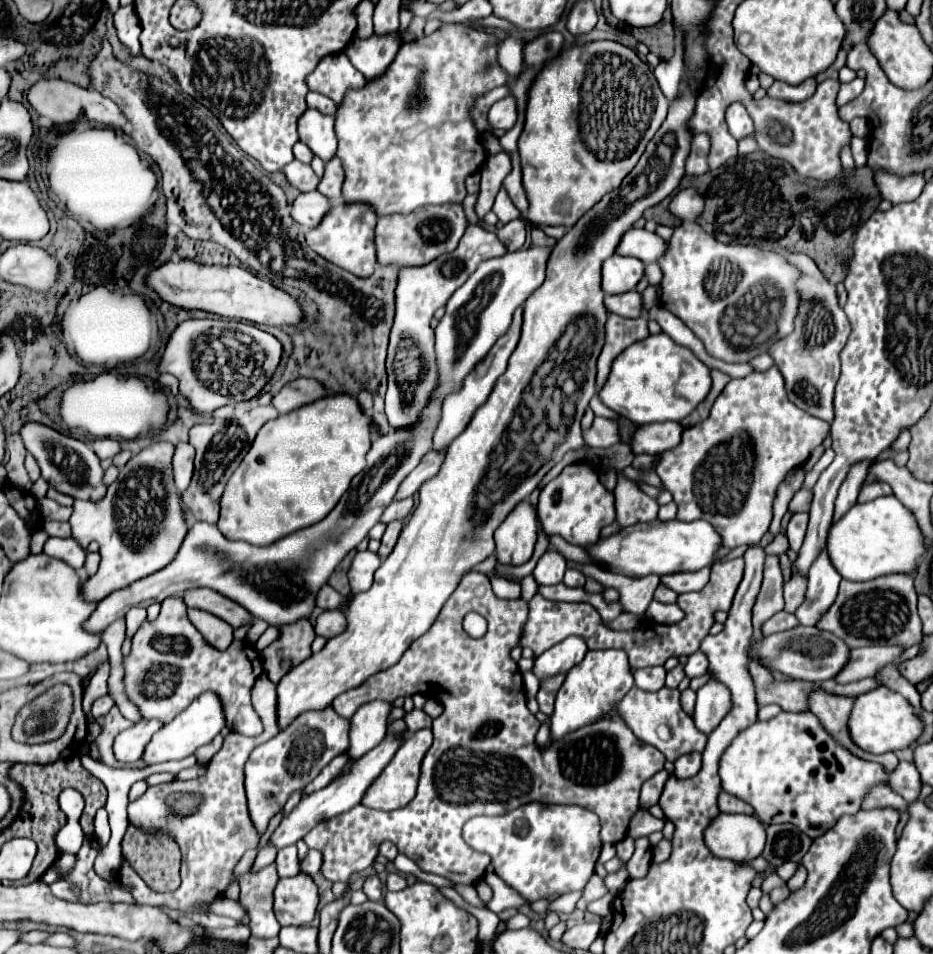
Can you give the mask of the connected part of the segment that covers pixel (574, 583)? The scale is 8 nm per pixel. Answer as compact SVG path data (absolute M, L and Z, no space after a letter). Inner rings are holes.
M568 569L564 575L564 585L568 585L568 587L582 587L584 581L586 581L586 577L578 569Z

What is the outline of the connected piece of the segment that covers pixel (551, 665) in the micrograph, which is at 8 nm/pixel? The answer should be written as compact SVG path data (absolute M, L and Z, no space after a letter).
M568 637L562 643L548 649L546 653L542 653L540 657L536 657L534 675L542 681L560 673L568 673L574 665L578 665L584 659L586 651L588 647L580 637Z

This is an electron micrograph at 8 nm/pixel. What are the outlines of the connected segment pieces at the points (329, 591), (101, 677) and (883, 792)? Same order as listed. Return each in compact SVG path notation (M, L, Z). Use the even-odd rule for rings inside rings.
M324 585L324 587L320 589L320 595L318 595L316 605L318 605L320 609L346 609L346 607L350 605L350 599L352 599L352 597L340 595L334 587Z
M104 663L104 665L100 665L100 669L94 673L94 677L90 679L90 685L88 685L88 689L84 691L82 700L82 703L88 703L88 706L82 706L86 715L91 712L92 701L108 693L108 685L106 685L108 675L110 675L110 665Z
M880 785L880 787L874 787L874 791L870 791L868 799L864 799L864 803L862 803L862 809L870 811L870 809L884 809L884 807L892 807L902 813L902 811L906 811L908 803L900 795L896 795L892 789Z

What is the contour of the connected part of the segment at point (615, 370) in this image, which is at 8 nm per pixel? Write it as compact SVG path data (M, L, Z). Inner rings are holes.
M660 333L624 349L612 363L610 379L598 395L606 407L638 425L646 425L682 421L706 399L710 389L710 369L688 347L676 345L666 333Z

